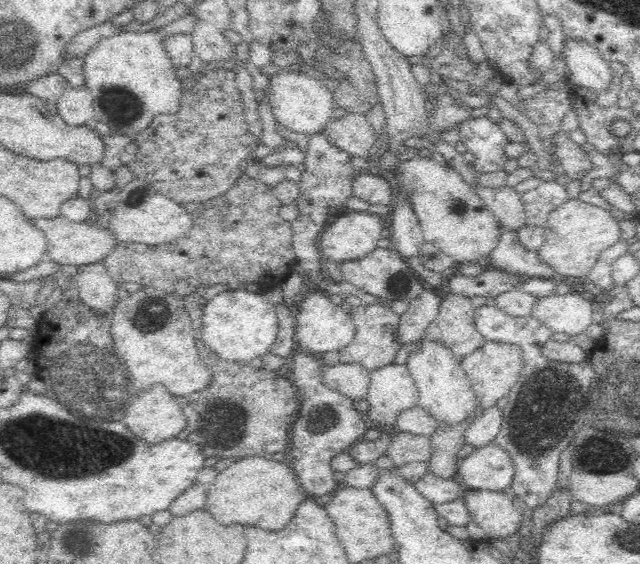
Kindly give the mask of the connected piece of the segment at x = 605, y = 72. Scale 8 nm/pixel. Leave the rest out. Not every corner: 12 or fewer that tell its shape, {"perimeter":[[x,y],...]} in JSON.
{"perimeter":[[564,41],[568,84],[596,94],[613,80],[588,42]]}

